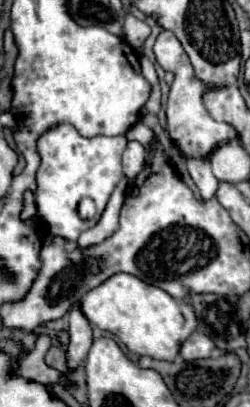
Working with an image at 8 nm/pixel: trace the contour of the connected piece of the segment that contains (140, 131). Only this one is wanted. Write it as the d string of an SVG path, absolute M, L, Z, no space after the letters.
M138 122L136 126L132 126L132 128L128 130L126 138L128 138L128 140L138 140L142 146L148 148L148 142L154 138L154 132L152 132L148 126L144 126L142 122Z

